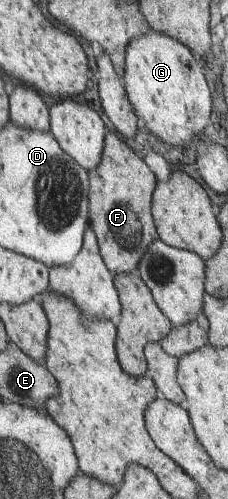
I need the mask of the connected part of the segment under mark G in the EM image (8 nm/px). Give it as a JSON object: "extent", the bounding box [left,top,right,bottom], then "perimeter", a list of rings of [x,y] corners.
{"extent":[124,30,212,149],"perimeter":[[[148,30],[126,47],[124,84],[142,127],[162,141],[187,149],[201,137],[212,115],[212,93],[200,58],[179,39]]]}

